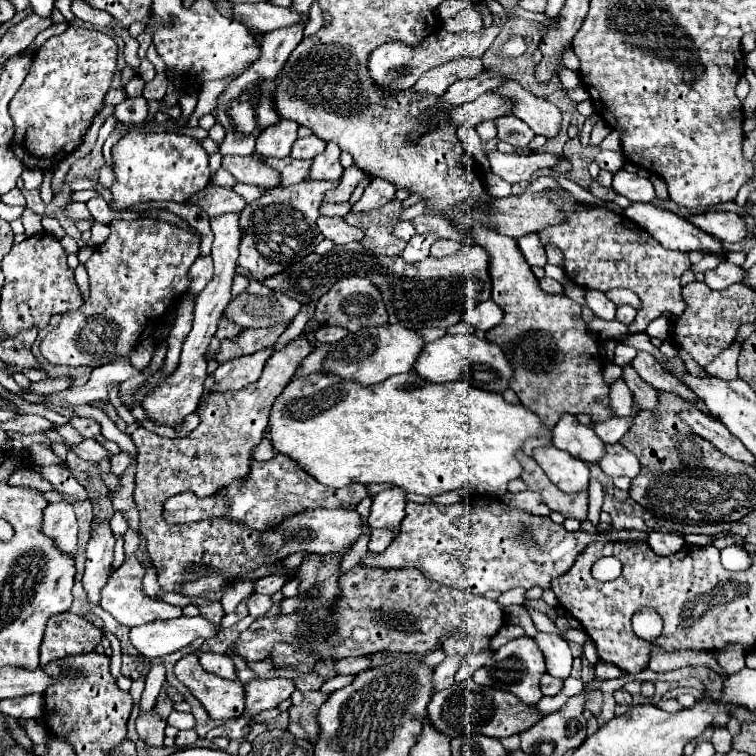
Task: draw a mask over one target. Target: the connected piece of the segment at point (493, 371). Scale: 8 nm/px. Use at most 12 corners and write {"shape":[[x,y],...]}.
{"shape":[[468,335],[426,343],[414,371],[504,393],[514,375],[500,345]]}

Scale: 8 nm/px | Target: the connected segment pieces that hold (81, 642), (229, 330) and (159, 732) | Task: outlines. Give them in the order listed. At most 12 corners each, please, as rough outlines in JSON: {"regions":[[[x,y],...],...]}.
{"regions":[[[70,611],[46,625],[40,663],[96,649],[102,631]],[[222,317],[216,337],[236,341],[244,327]],[[156,711],[136,719],[136,731],[148,745],[162,747],[166,721]]]}

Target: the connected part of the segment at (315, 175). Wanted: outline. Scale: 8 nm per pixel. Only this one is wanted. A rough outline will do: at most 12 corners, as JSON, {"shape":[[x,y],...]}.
{"shape":[[340,147],[326,151],[312,159],[308,179],[336,181],[342,177]]}

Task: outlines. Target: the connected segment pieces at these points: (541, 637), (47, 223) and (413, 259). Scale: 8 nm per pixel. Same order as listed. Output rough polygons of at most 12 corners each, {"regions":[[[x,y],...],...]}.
{"regions":[[[538,633],[534,641],[556,679],[568,679],[572,653],[560,635]],[[42,217],[48,235],[62,239],[66,233],[54,217]],[[414,235],[402,253],[410,263],[426,259],[432,235]]]}

